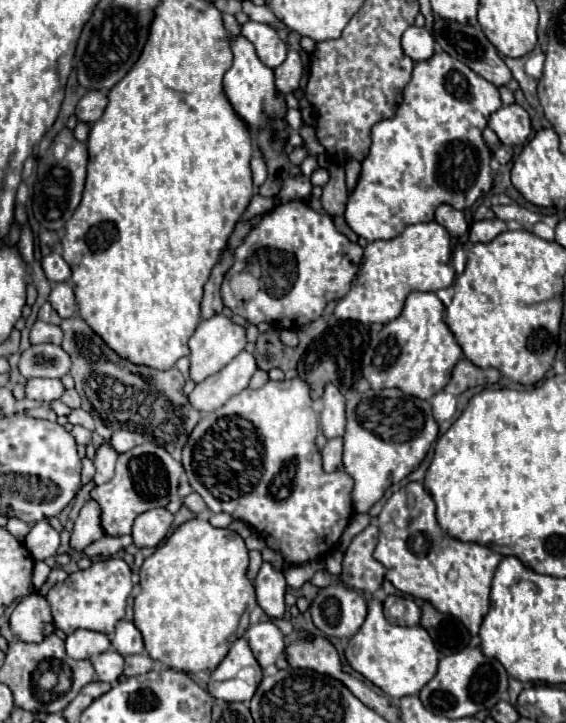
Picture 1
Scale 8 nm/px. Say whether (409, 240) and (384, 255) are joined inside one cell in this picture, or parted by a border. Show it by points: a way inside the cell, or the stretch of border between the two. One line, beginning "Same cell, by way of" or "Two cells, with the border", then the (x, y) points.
Same cell, by way of (395, 245)

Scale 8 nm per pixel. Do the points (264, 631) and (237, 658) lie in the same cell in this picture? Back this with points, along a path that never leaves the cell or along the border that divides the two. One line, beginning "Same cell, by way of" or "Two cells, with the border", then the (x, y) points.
Two cells, with the border (244, 637), (246, 637), (253, 651), (253, 656), (255, 656), (259, 666), (261, 666), (262, 671), (265, 673)

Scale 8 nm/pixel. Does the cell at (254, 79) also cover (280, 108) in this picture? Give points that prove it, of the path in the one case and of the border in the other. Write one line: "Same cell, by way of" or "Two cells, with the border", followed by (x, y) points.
Same cell, by way of (268, 91)

